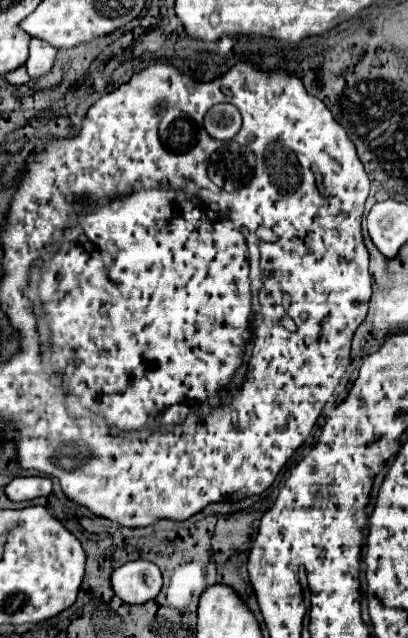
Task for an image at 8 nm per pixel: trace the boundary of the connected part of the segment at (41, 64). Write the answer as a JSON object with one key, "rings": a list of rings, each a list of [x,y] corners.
{"rings":[[[32,38],[30,40],[30,56],[26,60],[26,68],[28,68],[30,78],[44,76],[52,68],[56,52],[58,50],[54,46],[48,46],[48,42],[40,42],[38,38]]]}

